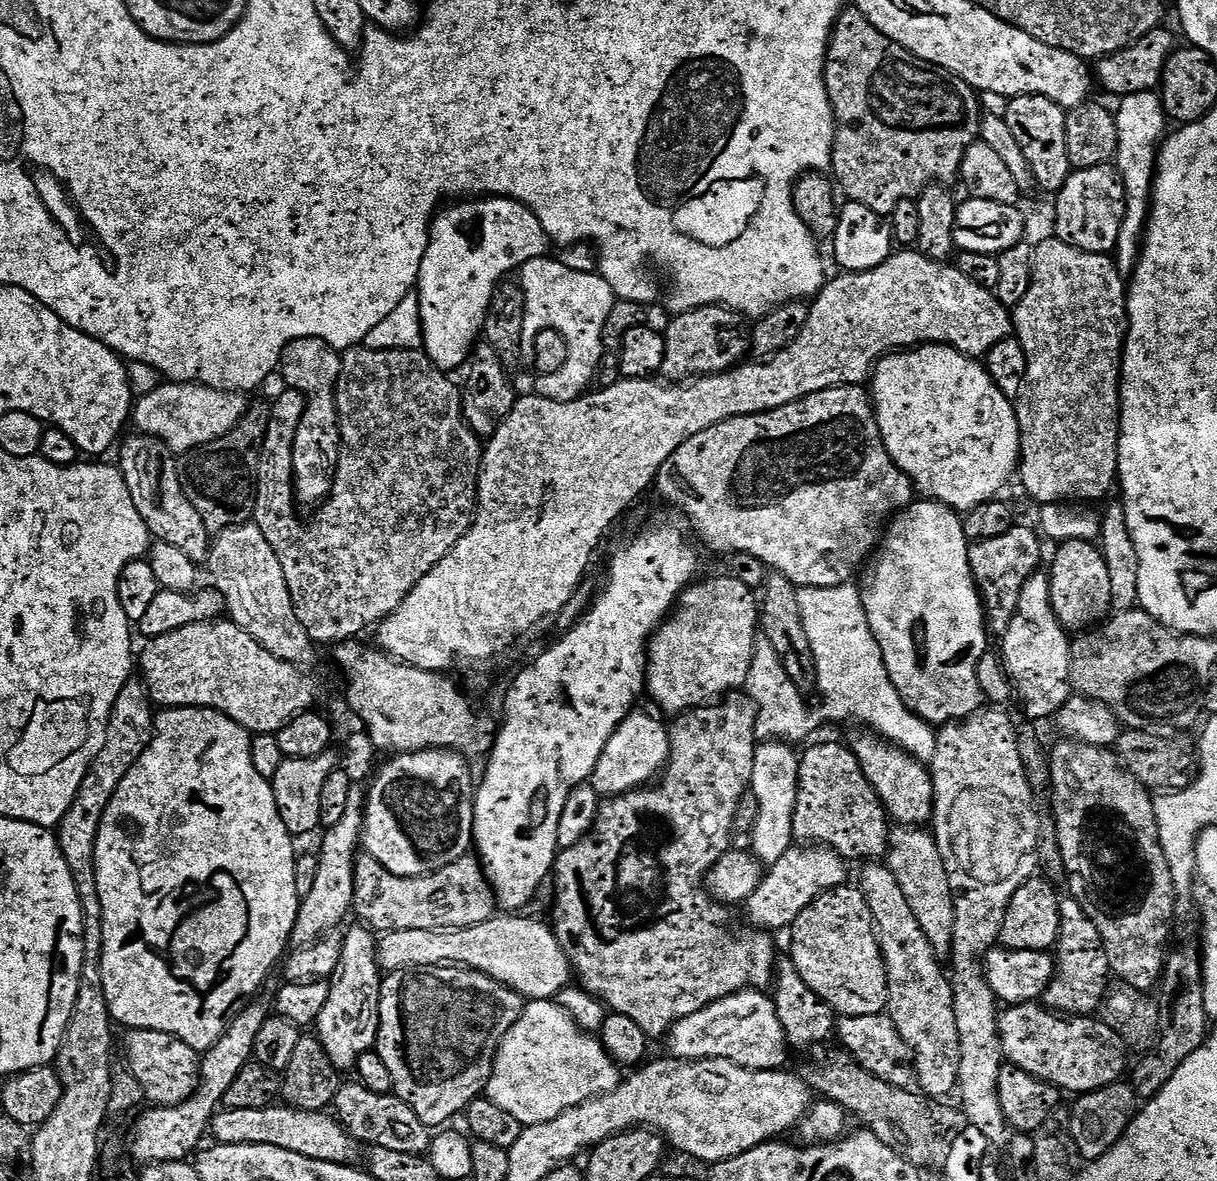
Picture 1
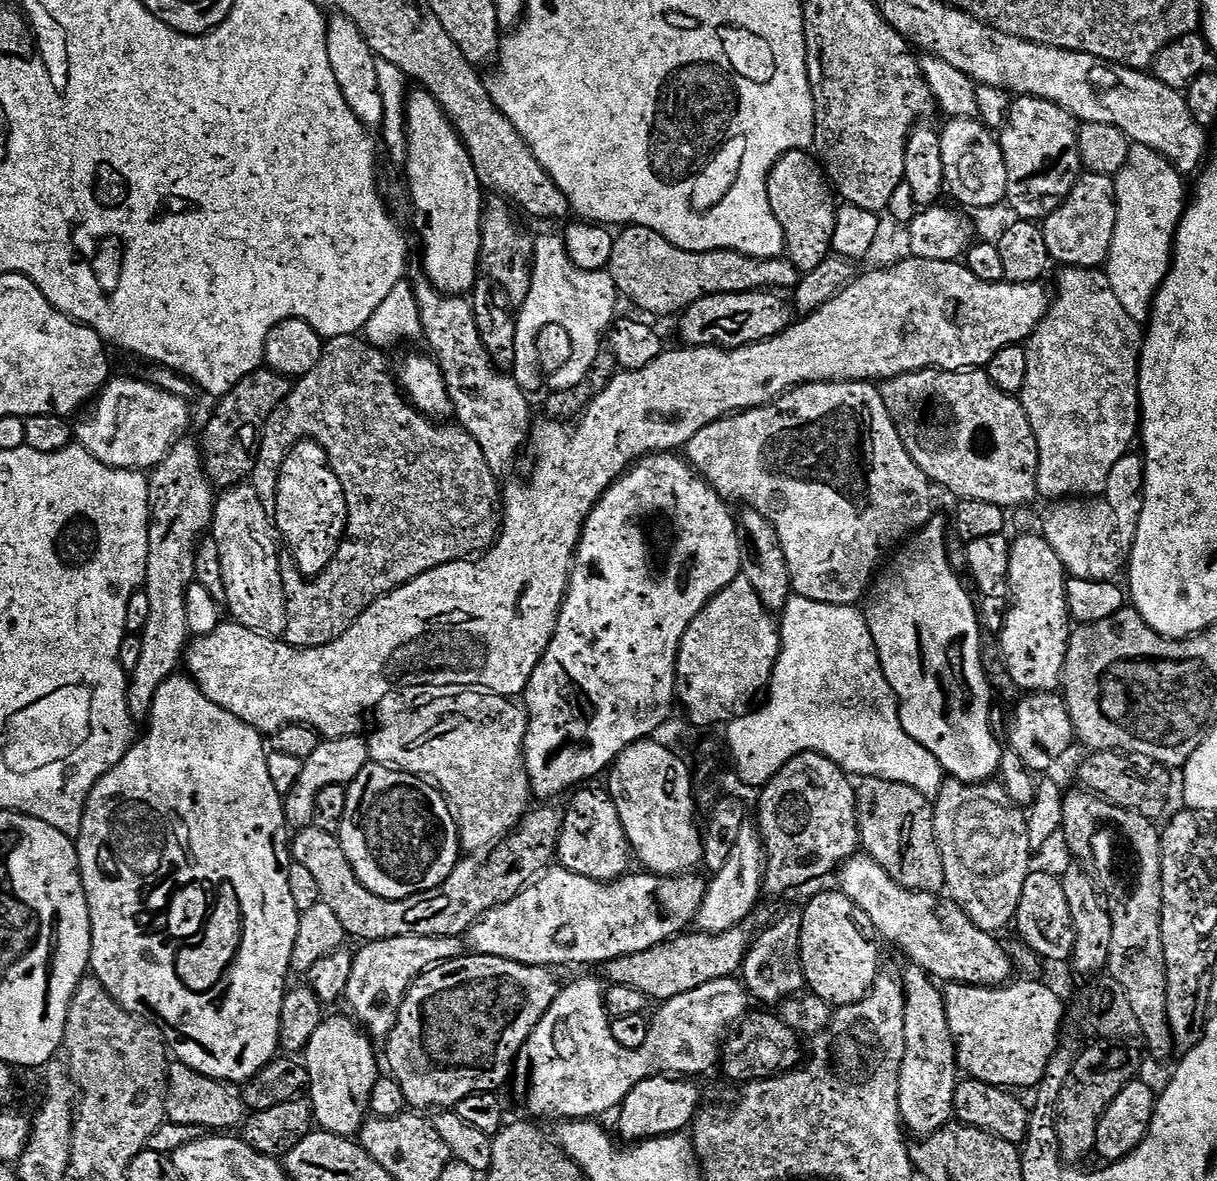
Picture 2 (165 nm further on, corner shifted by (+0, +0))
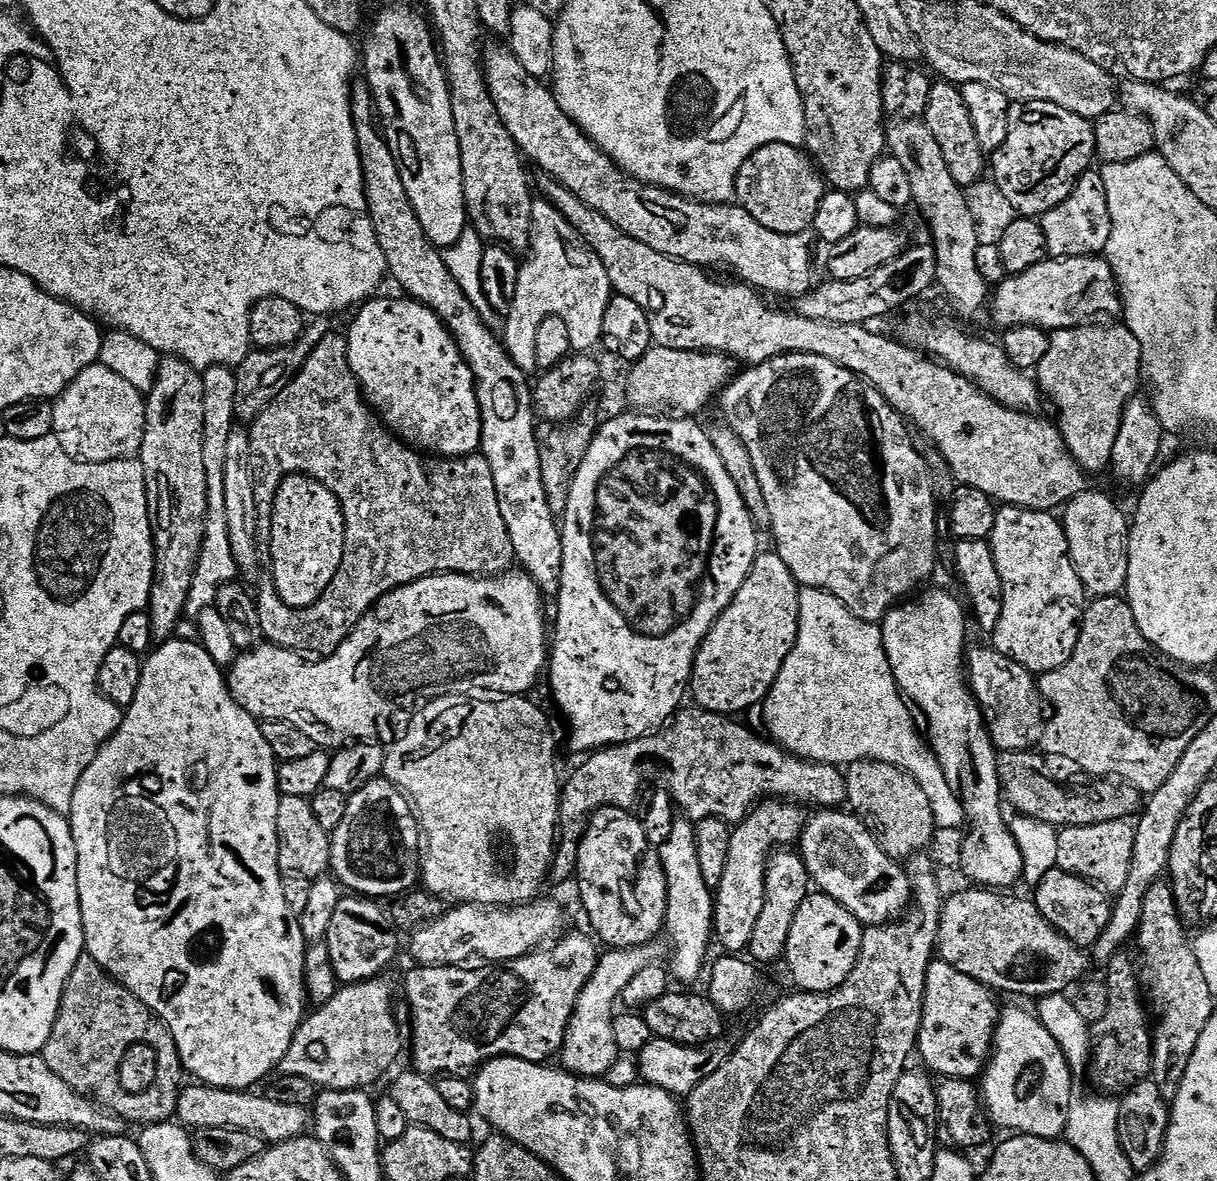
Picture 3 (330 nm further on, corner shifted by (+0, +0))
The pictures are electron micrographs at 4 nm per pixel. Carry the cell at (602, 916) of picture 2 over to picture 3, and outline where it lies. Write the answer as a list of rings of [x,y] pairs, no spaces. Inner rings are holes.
[[[537,898],[530,904],[518,904],[514,908],[489,908],[486,904],[449,907],[443,916],[421,924],[411,933],[415,963],[425,968],[450,968],[471,961],[468,960],[471,956],[477,956],[480,962],[499,962],[517,960],[527,952],[535,952],[565,931],[564,916],[559,906],[544,899]]]

